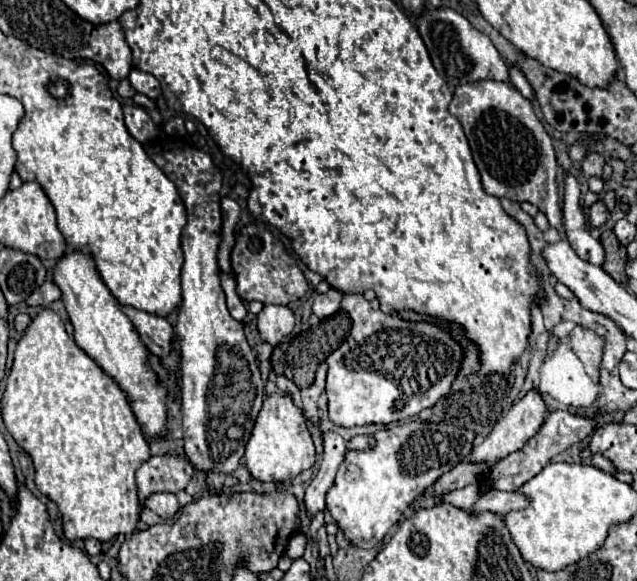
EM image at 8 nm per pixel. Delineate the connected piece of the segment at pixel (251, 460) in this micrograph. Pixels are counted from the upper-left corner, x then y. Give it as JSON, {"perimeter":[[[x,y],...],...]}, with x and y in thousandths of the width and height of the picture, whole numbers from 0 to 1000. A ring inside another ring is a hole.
{"perimeter":[[[438,676],[419,680],[385,773],[385,800],[394,811],[394,818],[407,828],[444,831],[451,824],[460,824],[473,811],[491,804],[491,797],[495,797],[495,766],[473,701],[463,697],[457,680]]]}

